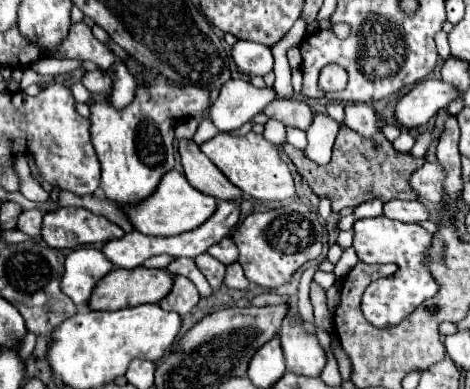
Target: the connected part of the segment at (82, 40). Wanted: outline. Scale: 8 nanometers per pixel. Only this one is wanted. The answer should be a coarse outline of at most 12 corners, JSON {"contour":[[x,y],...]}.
{"contour":[[84,22],[70,24],[58,58],[90,60],[102,72],[118,58]]}

